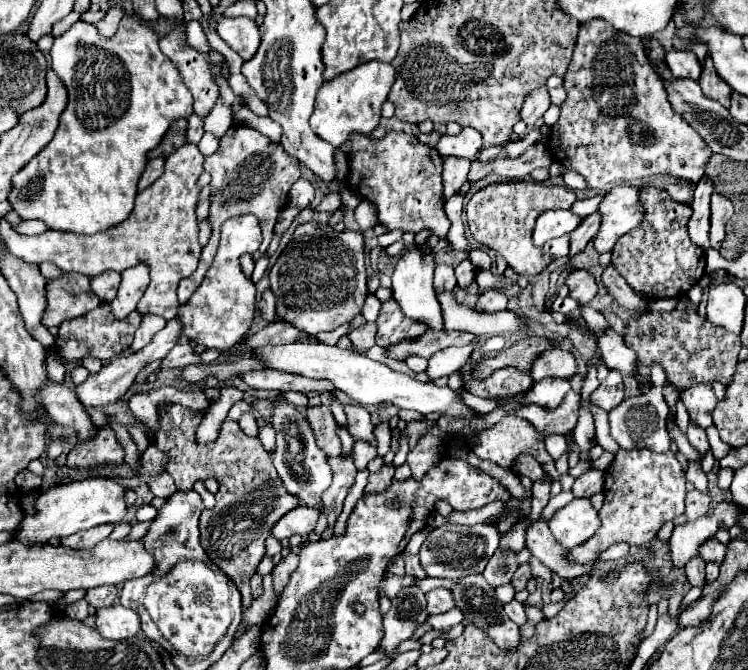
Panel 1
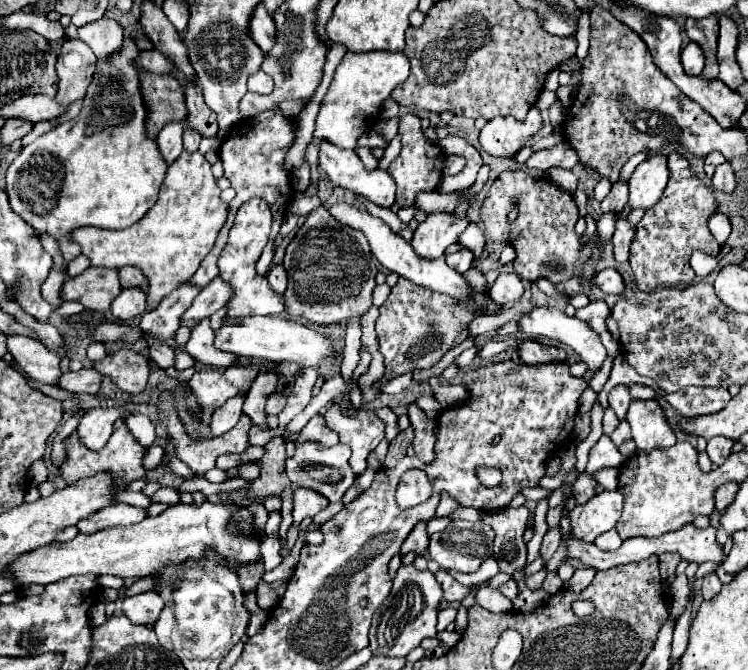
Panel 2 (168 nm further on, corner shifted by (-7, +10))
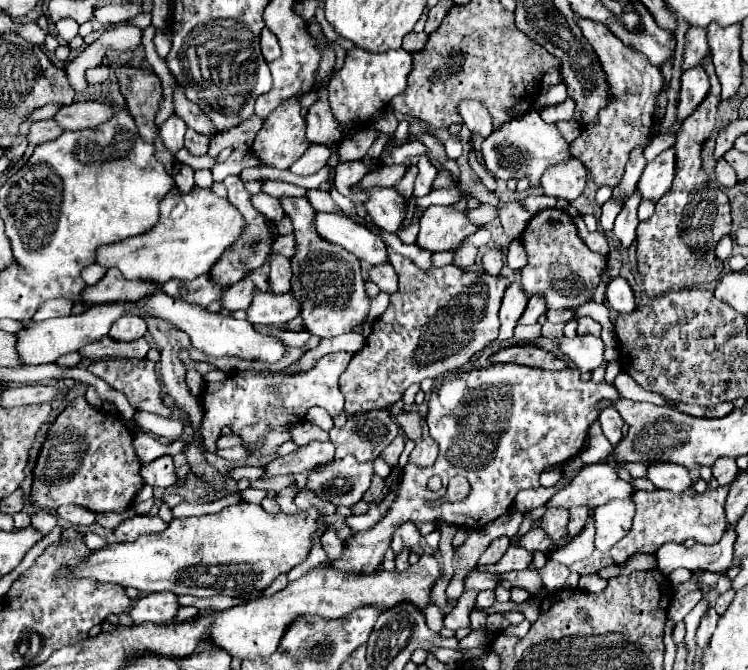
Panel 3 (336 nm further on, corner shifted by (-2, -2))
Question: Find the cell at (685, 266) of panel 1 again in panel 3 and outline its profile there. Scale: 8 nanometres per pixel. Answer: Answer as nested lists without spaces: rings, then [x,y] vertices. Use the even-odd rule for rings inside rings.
[[[706,56],[702,60],[702,68],[710,76],[710,92],[706,94],[706,100],[702,100],[702,104],[684,120],[682,130],[678,132],[674,144],[676,174],[672,188],[660,198],[654,214],[646,222],[640,222],[636,230],[636,268],[644,284],[644,292],[650,298],[670,290],[710,284],[722,276],[724,268],[722,262],[708,252],[722,236],[732,232],[730,204],[728,196],[708,180],[700,166],[700,148],[704,140],[712,134],[716,124],[716,108],[720,104],[720,82],[714,74],[712,56]]]

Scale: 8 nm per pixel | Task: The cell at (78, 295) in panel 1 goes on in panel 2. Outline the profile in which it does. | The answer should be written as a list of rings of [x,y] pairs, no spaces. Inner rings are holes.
[[[87,268],[83,274],[65,280],[63,298],[81,302],[87,312],[103,314],[109,304],[121,292],[117,268]]]

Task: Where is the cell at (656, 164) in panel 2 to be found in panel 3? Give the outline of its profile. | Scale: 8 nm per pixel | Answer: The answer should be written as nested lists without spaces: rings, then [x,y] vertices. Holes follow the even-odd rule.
[[[668,148],[646,164],[638,182],[638,192],[642,200],[650,200],[656,204],[670,190],[672,178],[674,178],[674,148]]]

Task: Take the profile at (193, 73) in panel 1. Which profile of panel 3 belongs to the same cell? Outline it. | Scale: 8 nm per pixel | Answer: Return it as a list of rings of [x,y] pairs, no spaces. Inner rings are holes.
[[[188,128],[186,130],[186,142],[184,142],[184,146],[186,146],[186,150],[190,154],[202,156],[208,150],[208,140],[206,140],[206,136],[198,136],[198,132],[194,132],[192,128]]]

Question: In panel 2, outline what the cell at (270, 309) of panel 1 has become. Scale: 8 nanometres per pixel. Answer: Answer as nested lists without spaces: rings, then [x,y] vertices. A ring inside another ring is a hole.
[[[277,264],[277,266],[271,266],[271,270],[267,272],[267,280],[269,280],[269,284],[271,284],[271,288],[275,290],[275,292],[285,292],[285,288],[287,288],[287,274],[285,274],[285,268],[283,268],[283,264]]]

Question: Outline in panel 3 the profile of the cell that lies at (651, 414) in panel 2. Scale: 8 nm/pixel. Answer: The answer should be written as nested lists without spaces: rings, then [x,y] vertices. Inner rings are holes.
[[[658,462],[658,464],[646,464],[648,470],[648,480],[658,486],[658,488],[666,488],[672,492],[684,492],[692,480],[688,476],[688,470],[682,468],[680,464],[666,464],[666,462]]]

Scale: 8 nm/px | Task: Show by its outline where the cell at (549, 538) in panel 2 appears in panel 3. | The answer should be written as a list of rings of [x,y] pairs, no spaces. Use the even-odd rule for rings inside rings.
[[[550,510],[540,520],[540,528],[546,532],[550,540],[560,540],[566,534],[568,524],[568,510]]]

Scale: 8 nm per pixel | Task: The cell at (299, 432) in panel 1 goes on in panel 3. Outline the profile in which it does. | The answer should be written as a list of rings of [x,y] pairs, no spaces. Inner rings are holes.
[[[346,456],[324,466],[316,466],[304,488],[312,490],[318,498],[332,502],[334,506],[352,506],[370,486],[372,474],[372,462],[360,464],[354,460],[354,456]]]

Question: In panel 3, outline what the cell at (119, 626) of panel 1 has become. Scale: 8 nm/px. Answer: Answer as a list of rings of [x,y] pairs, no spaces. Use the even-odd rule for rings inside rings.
[[[158,592],[142,596],[130,608],[132,624],[166,624],[176,616],[178,596],[172,592]]]

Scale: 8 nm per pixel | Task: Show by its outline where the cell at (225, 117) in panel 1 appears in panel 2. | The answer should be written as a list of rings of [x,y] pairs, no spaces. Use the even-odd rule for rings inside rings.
[[[255,72],[255,74],[249,78],[247,86],[249,86],[249,90],[251,90],[251,92],[269,94],[269,92],[273,90],[273,80],[271,80],[271,76],[267,76],[265,72],[259,72],[259,74]]]

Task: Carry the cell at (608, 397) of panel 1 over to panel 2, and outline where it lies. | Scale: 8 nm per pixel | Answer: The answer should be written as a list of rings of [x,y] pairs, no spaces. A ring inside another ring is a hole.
[[[617,386],[617,388],[611,390],[611,394],[609,394],[609,406],[613,408],[613,412],[617,414],[619,420],[623,420],[627,416],[629,404],[631,404],[631,394],[627,392],[627,386]]]

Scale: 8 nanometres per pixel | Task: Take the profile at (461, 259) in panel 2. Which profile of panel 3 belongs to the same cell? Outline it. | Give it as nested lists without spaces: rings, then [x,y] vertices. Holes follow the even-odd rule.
[[[464,244],[462,248],[458,248],[458,252],[454,256],[454,266],[462,268],[462,270],[468,270],[474,264],[476,252],[478,252],[478,248],[474,248],[472,244]]]

